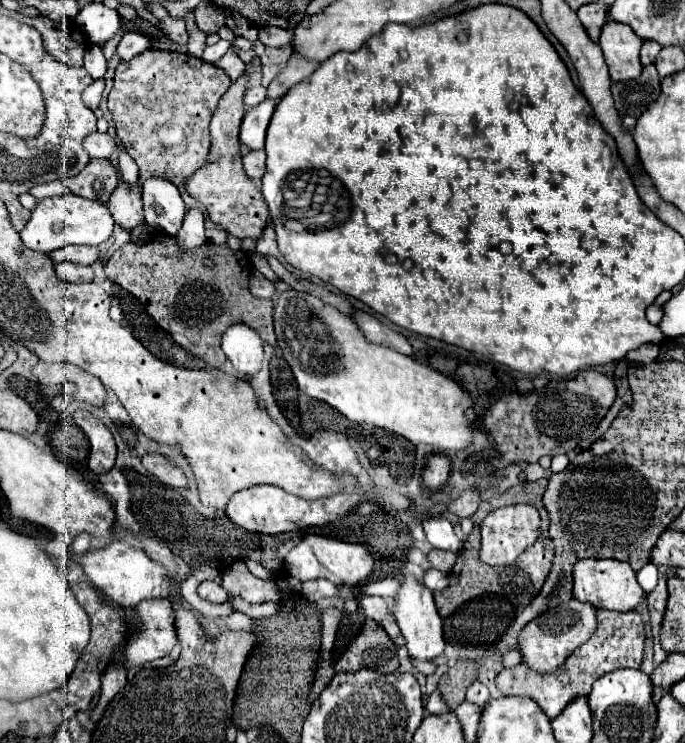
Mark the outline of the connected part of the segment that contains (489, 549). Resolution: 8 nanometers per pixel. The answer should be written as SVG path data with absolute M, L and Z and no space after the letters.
M510 505L500 507L488 513L488 517L480 523L482 527L482 547L480 559L488 565L508 565L518 559L518 555L532 545L540 535L540 513L534 505Z

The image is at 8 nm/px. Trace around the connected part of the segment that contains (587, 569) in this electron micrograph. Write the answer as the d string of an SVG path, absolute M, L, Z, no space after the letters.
M580 559L574 565L574 597L580 601L594 603L600 609L610 611L632 611L644 599L644 591L636 581L628 561L618 559Z

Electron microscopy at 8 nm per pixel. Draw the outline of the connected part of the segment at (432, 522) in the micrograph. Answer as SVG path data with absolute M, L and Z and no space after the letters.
M426 517L422 521L426 539L432 547L444 549L444 551L460 551L462 545L454 533L454 525L446 517Z

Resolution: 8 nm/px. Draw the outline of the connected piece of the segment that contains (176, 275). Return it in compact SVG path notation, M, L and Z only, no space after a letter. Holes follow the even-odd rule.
M156 231L154 235L160 237L154 237L144 245L132 245L132 243L122 245L104 265L108 279L130 291L152 315L150 317L148 313L144 313L144 307L124 309L124 321L128 329L138 337L138 341L144 347L148 347L158 359L166 363L190 367L190 369L202 369L206 367L206 363L210 367L224 365L226 355L220 347L220 339L232 323L238 321L250 323L260 333L260 337L266 339L266 343L272 345L276 343L274 323L272 323L274 303L272 299L260 299L250 293L248 277L252 265L244 251L232 251L228 245L204 243L194 253L186 253L186 251L178 251L178 245L170 237L164 237L166 233ZM206 257L214 261L214 267L204 267ZM166 261L170 261L170 267ZM174 341L186 351L180 349Z

